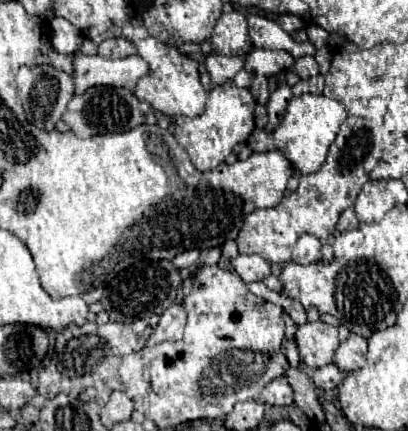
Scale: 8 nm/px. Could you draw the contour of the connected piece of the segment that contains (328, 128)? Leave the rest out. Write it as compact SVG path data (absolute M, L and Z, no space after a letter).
M302 94L298 98L292 98L288 104L288 110L280 122L280 126L274 130L274 134L266 134L264 130L254 130L248 138L248 146L252 152L268 152L268 150L282 150L292 160L292 166L300 174L318 172L320 166L326 162L328 148L336 138L336 132L340 124L346 120L346 110L338 100L332 100L324 94Z

